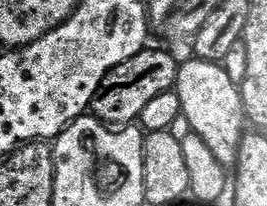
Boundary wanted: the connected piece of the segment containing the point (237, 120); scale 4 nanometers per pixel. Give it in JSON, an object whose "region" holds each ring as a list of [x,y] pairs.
{"region":[[[193,57],[191,61],[180,62],[180,71],[174,87],[182,100],[182,114],[190,120],[192,133],[206,140],[218,164],[229,168],[235,167],[240,155],[240,145],[246,133],[246,115],[240,87],[234,80],[230,80],[221,63],[205,62],[198,57]]]}

